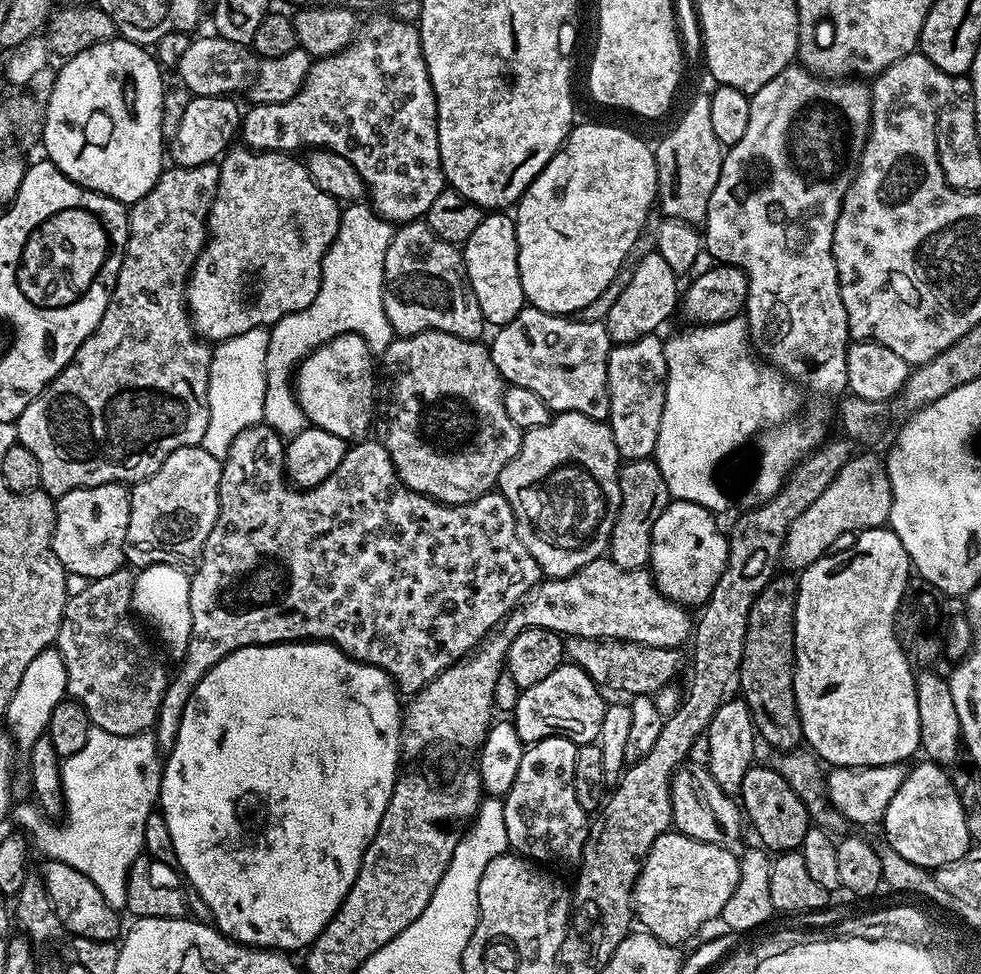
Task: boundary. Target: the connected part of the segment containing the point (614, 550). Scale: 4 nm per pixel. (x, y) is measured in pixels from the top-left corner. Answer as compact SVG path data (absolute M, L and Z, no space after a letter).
M655 459L629 460L620 465L620 509L614 522L614 530L608 539L607 559L613 560L621 570L647 569L650 561L650 546L654 522L658 522L658 514L666 510L670 503L666 478L662 478L662 470Z

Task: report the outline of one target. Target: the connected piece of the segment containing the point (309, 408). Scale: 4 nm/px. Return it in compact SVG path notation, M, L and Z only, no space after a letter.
M347 332L329 344L315 348L294 373L296 401L311 427L330 430L338 438L359 442L369 435L372 407L376 404L376 376L372 373L374 353L358 334Z

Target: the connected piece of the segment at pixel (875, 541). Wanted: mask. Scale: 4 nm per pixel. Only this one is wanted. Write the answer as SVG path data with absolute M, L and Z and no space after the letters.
M891 527L865 528L856 538L849 548L826 554L803 569L796 590L794 698L804 731L803 743L832 768L904 764L920 748L916 672L896 635L896 613L906 599L910 561Z

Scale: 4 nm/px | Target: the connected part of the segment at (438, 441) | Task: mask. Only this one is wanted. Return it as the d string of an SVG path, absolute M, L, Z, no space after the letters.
M419 332L413 336L393 339L392 345L382 353L382 360L386 371L400 372L393 378L392 389L388 392L388 416L392 419L392 424L385 426L384 436L382 435L384 449L390 454L396 466L396 472L400 475L400 481L408 488L413 488L415 492L422 492L426 496L431 496L433 500L439 500L441 504L465 504L475 497L483 496L485 492L493 491L497 487L504 467L518 454L522 430L514 426L514 422L510 422L510 418L506 415L504 405L506 384L500 378L498 366L494 366L491 347L480 340L458 338L454 334L445 332Z

